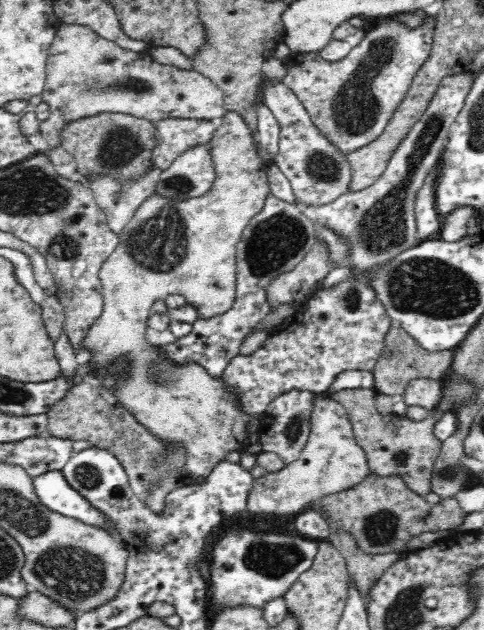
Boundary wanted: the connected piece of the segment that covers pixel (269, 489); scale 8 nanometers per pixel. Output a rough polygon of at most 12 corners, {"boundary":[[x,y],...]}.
{"boundary":[[316,397],[300,457],[253,479],[245,509],[294,515],[360,483],[344,404]]}

